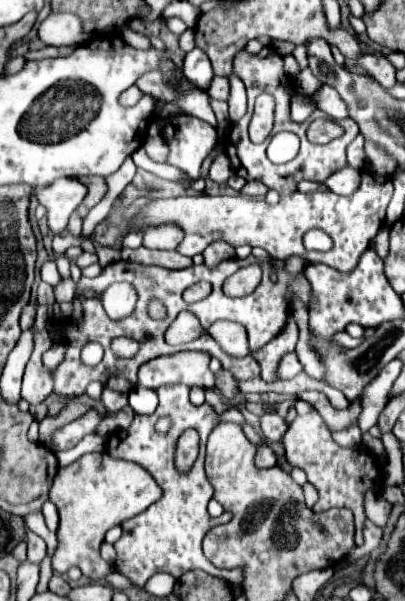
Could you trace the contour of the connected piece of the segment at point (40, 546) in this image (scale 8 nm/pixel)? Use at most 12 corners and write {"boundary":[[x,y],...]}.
{"boundary":[[28,532],[28,562],[40,564],[46,542]]}

